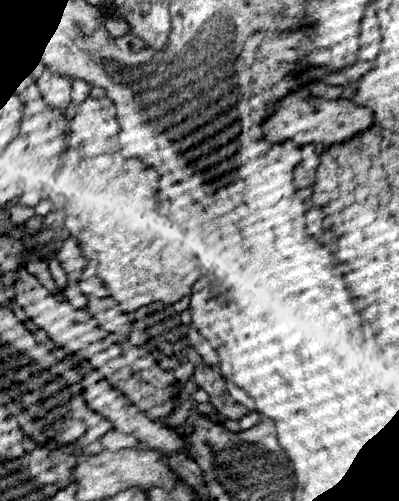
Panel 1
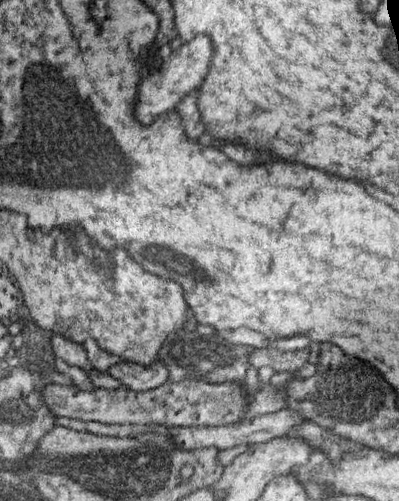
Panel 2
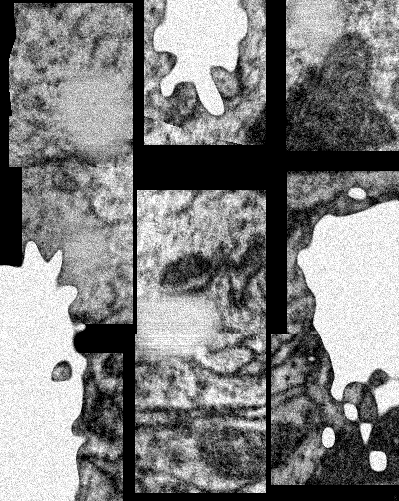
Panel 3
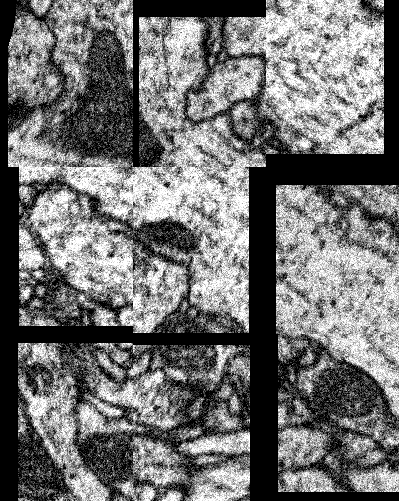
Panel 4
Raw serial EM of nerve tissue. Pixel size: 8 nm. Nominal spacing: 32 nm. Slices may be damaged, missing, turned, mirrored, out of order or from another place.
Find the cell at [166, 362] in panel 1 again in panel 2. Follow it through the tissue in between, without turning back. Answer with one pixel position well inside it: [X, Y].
[188, 356]

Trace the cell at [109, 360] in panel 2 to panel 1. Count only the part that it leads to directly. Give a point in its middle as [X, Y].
[91, 286]

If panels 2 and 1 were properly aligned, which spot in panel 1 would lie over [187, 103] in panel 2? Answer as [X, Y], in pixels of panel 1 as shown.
[315, 153]

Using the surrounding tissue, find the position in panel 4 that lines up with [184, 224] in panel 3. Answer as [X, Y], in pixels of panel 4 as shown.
[179, 191]

